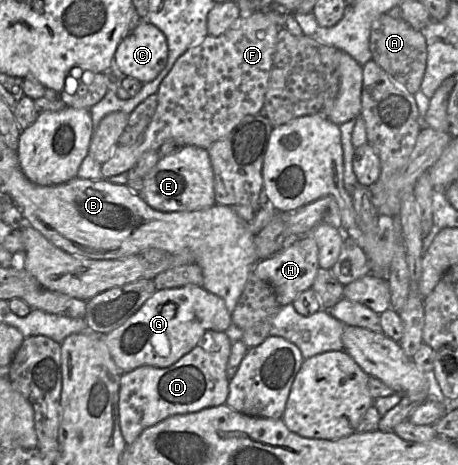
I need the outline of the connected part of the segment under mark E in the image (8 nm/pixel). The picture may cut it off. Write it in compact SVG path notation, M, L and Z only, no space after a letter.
M185 145L179 152L161 157L143 178L142 198L162 212L191 212L211 207L215 202L214 173L207 149Z

